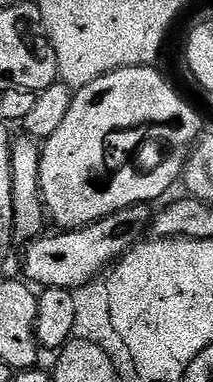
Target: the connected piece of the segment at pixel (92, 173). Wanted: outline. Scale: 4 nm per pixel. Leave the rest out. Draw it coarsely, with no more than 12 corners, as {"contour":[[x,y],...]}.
{"contour":[[154,65],[74,91],[42,143],[60,231],[180,181],[195,110]]}

